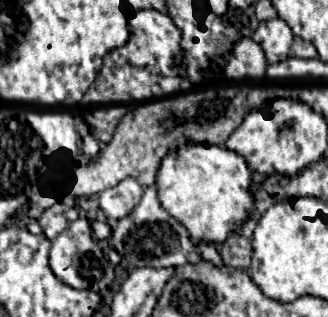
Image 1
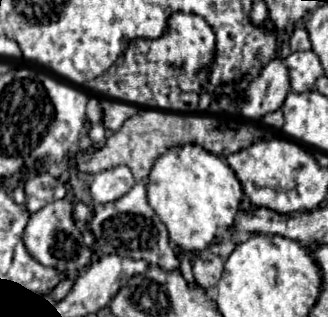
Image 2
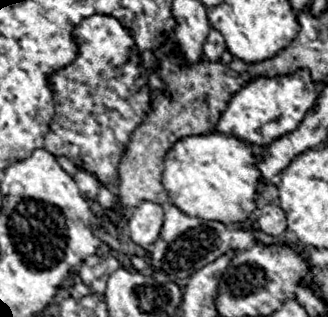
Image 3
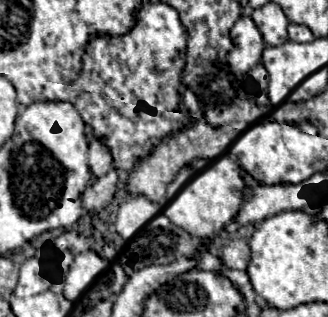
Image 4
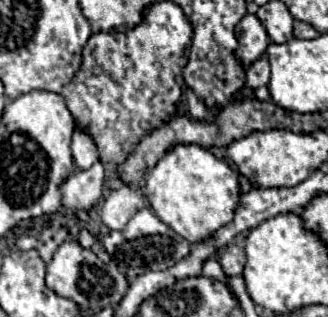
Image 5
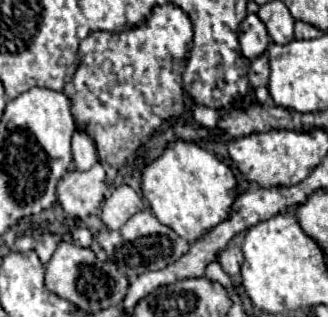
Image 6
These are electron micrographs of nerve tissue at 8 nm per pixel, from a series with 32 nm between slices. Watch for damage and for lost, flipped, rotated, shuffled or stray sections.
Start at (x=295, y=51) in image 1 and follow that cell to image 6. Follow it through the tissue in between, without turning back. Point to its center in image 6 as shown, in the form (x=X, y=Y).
(x=303, y=31)

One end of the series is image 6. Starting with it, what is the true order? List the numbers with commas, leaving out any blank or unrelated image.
6, 5, 4, 3, 2, 1

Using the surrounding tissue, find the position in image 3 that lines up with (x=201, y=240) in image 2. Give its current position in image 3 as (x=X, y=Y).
(x=250, y=205)

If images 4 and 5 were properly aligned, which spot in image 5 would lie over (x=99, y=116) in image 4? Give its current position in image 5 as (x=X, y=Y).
(x=83, y=105)

